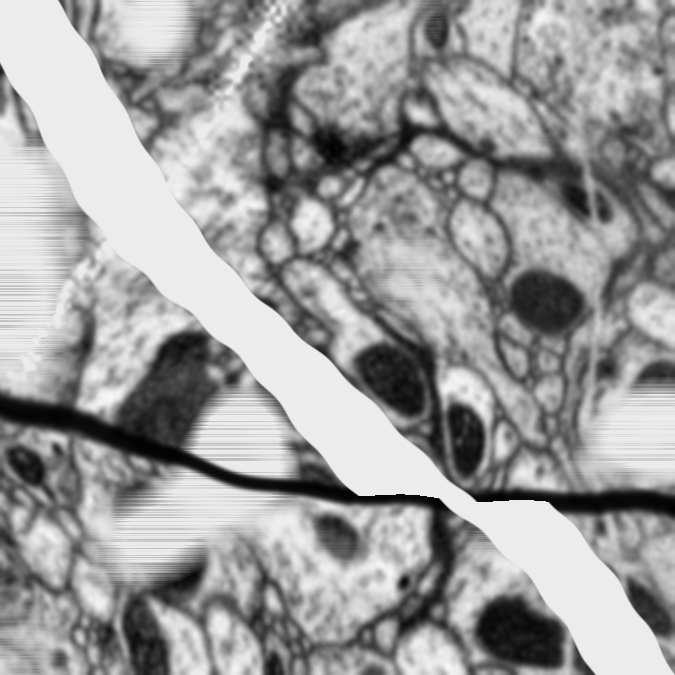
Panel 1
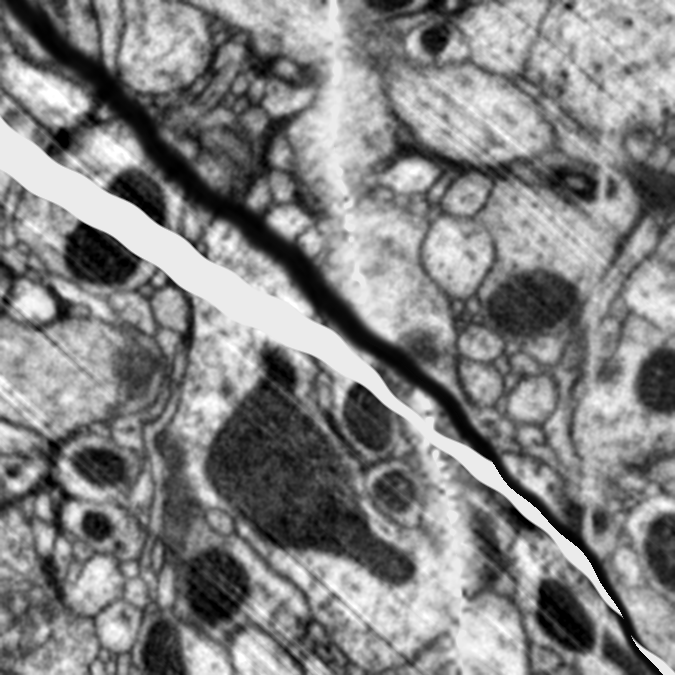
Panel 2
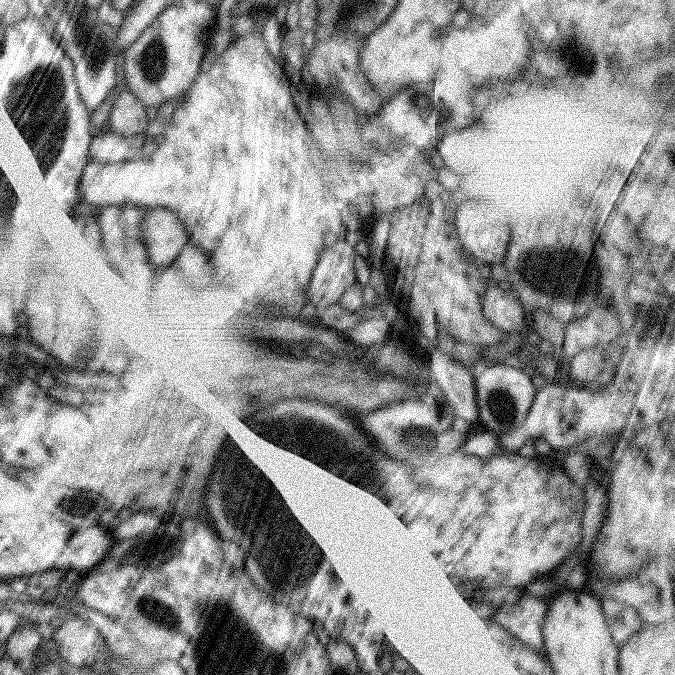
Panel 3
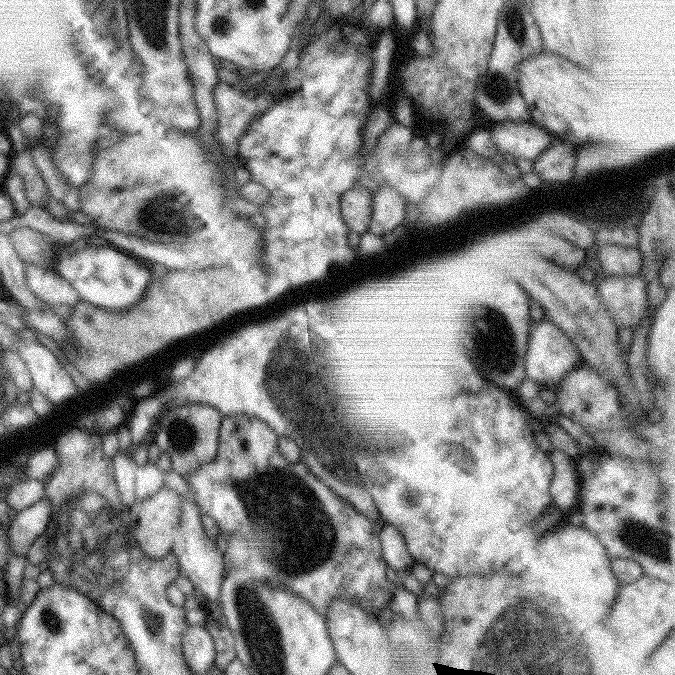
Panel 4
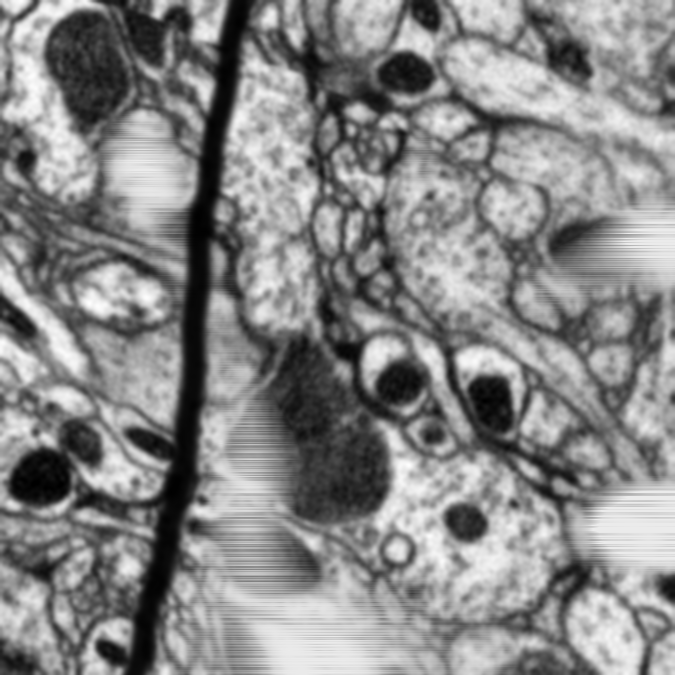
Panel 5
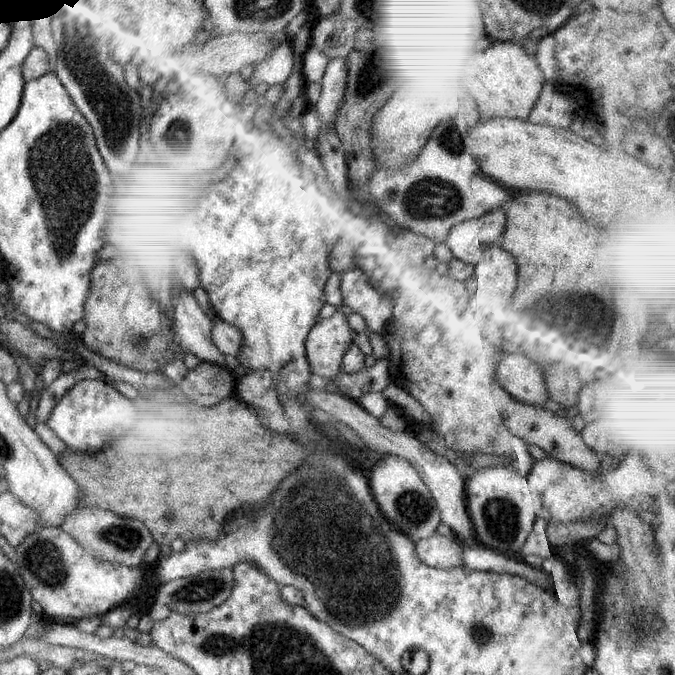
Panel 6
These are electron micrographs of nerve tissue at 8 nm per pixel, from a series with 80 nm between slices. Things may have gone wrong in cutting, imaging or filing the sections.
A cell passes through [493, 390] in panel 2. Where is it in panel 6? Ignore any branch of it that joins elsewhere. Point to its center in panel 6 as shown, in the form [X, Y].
[522, 379]

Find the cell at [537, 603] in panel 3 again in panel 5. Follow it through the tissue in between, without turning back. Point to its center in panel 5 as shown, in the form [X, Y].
[548, 620]

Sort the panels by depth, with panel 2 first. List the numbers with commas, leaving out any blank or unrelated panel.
2, 1, 4, 5, 6, 3

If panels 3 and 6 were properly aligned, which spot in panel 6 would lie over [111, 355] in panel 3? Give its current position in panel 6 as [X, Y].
[169, 361]

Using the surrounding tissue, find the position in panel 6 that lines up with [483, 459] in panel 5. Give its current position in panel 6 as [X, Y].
[494, 573]

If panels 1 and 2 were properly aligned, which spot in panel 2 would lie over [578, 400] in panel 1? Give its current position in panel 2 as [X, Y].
[575, 408]

